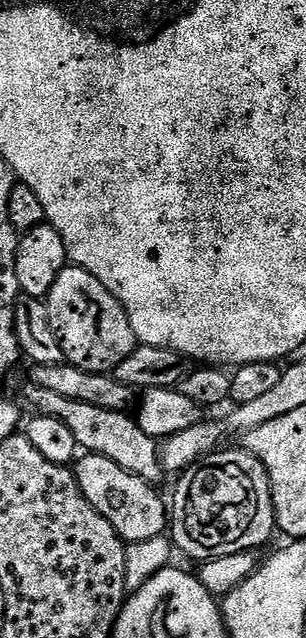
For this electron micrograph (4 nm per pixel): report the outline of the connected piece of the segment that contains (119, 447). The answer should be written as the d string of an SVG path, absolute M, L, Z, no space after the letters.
M30 389L29 402L43 414L53 414L75 436L78 447L91 454L102 454L107 460L119 464L127 472L137 474L150 484L157 484L163 477L161 469L161 448L158 439L147 436L143 428L139 428L136 417L124 410L108 410L95 408L95 404L83 404L79 400L67 400L63 396L55 396L55 392Z

